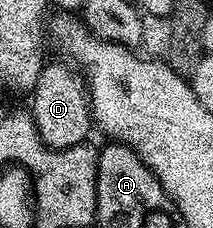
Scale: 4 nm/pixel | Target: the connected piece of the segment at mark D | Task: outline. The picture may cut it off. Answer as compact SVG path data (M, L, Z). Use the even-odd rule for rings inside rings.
M48 62L45 63L42 74L38 74L38 82L31 90L32 121L47 147L57 149L83 144L89 139L88 131L93 131L94 121L92 105L88 103L88 89L85 81L77 76L64 64Z

